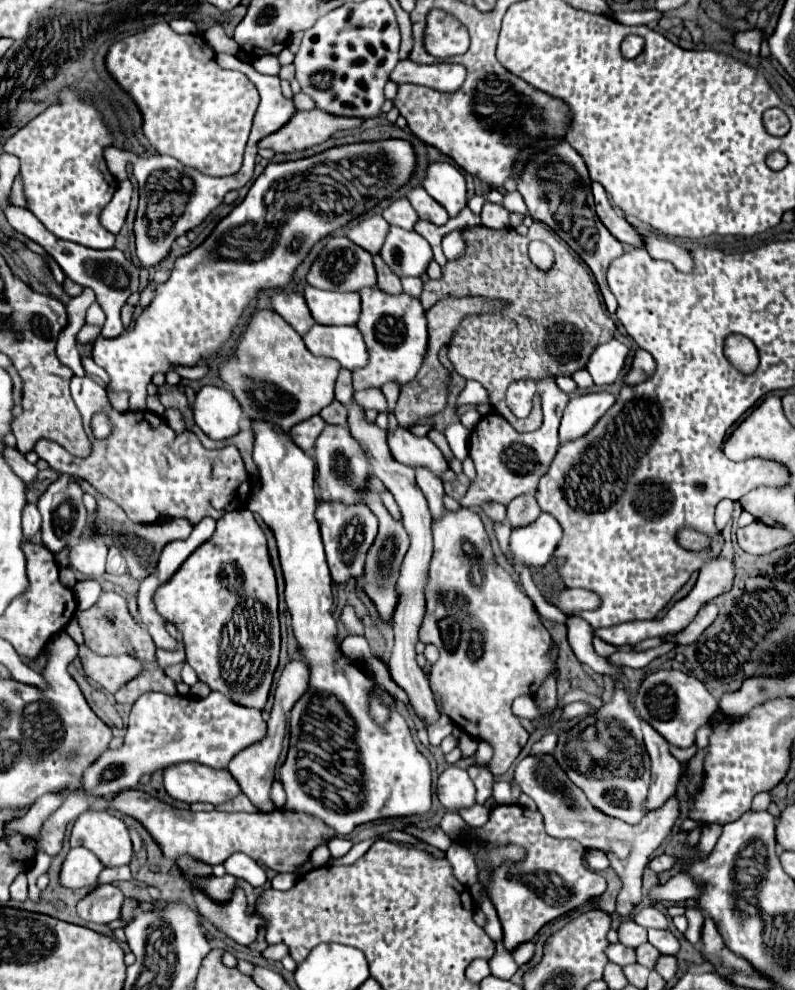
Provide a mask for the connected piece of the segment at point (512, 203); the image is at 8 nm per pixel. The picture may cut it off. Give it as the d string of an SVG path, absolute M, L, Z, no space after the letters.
M505 192L503 206L505 206L505 208L509 208L511 212L521 212L521 214L527 214L527 206L525 206L523 196L521 196L519 192Z

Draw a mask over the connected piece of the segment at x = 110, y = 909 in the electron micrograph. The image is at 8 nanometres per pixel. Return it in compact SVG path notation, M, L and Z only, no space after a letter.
M97 884L77 902L77 914L87 922L107 924L119 918L123 894L113 884Z

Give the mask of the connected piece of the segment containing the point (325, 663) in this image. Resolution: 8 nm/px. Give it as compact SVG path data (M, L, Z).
M249 422L255 436L253 460L259 468L261 490L249 498L247 508L259 514L277 538L285 576L285 602L291 612L295 638L311 668L309 690L289 714L291 746L279 770L287 792L285 808L321 818L341 836L363 822L427 814L433 798L429 760L417 750L409 726L397 710L385 726L371 722L365 712L367 694L371 688L377 688L377 682L355 660L341 656L335 642L337 624L331 614L331 574L315 520L315 460L279 424Z

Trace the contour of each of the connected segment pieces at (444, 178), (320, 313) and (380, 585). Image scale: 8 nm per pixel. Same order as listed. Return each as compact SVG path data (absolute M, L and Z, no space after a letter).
M433 162L423 180L423 188L449 212L451 218L467 206L465 176L449 162Z
M307 284L305 300L317 324L357 324L361 314L361 298L357 292L327 292Z
M367 492L365 494L365 502L371 508L371 512L379 518L379 534L369 550L369 558L367 558L367 568L365 568L365 576L359 578L359 584L363 586L363 590L369 594L369 598L377 604L377 610L383 618L389 618L393 614L393 606L397 602L397 594L395 594L395 582L397 582L397 570L401 568L405 550L409 548L409 536L405 534L403 524L395 522L391 518L391 514L385 510L381 498L375 492Z

